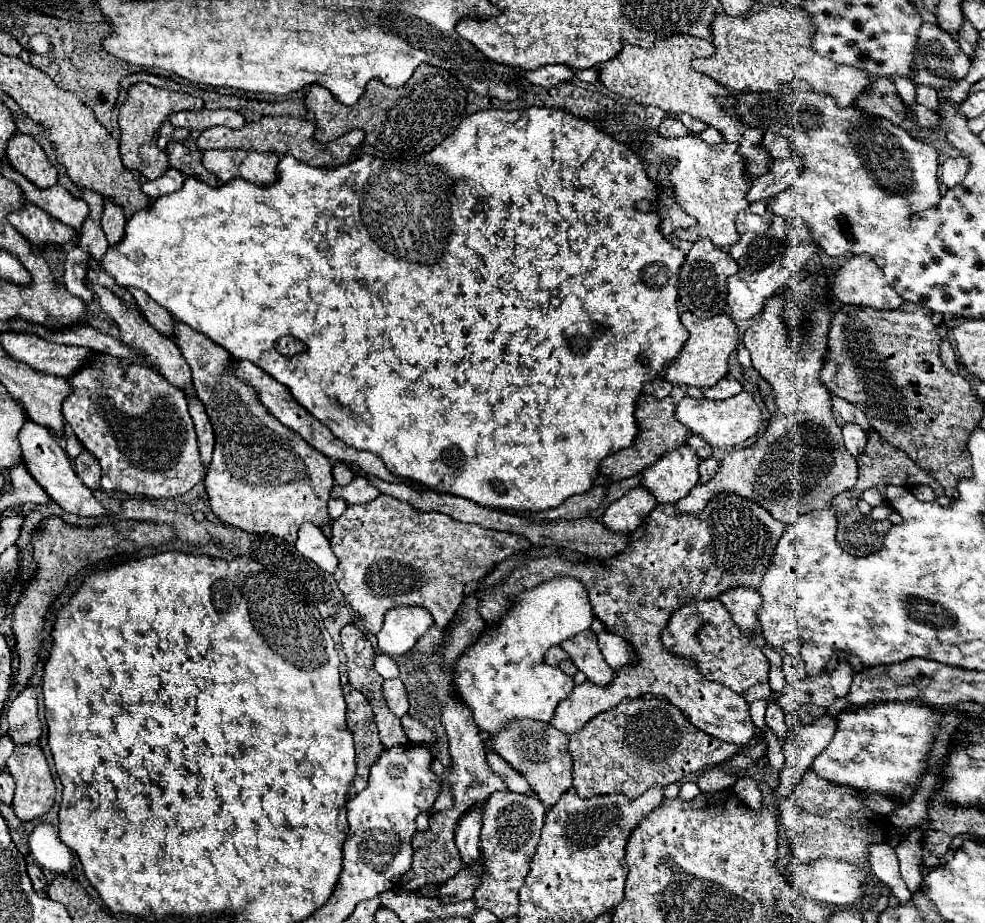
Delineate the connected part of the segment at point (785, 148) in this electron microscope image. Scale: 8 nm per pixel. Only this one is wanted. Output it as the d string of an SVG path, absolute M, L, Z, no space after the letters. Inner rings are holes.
M767 132L759 146L763 146L773 160L785 160L793 154L791 144L787 144L787 140L783 140L783 136L779 136L775 132Z

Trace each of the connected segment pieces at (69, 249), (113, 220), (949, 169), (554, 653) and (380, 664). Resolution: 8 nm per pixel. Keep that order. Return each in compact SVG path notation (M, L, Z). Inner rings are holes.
M67 242L65 246L65 252L67 252L67 260L65 260L65 274L63 274L63 284L65 288L81 298L87 306L93 302L93 290L87 286L87 268L85 268L85 262L87 262L87 252L83 252L83 248L79 248L77 242Z
M105 198L105 212L103 212L103 218L101 218L101 224L103 224L103 230L107 234L107 240L109 240L109 246L113 246L115 242L121 240L123 232L125 232L125 210L123 206L115 204L111 198Z
M949 158L941 166L941 184L947 188L955 188L967 172L967 160L965 158Z
M551 646L545 654L545 662L551 666L559 666L563 660L569 660L569 654L561 646Z
M377 656L375 658L375 670L383 676L383 678L397 678L399 676L399 668L397 668L397 662L391 658L391 656Z

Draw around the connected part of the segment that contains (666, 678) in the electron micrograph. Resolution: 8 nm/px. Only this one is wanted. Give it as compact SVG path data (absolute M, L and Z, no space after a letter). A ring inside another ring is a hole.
M735 494L715 496L699 514L679 516L673 504L659 504L647 520L645 534L619 552L619 556L607 560L589 558L585 562L571 562L559 556L533 558L519 566L507 582L487 590L479 612L487 626L495 626L509 610L513 598L523 590L533 590L557 576L573 576L585 586L593 614L599 616L609 632L623 636L637 650L637 662L617 670L617 678L605 688L591 682L575 686L573 692L557 704L549 722L551 726L565 734L573 734L599 712L617 706L623 698L653 694L675 704L699 730L719 740L747 746L755 736L755 726L745 698L731 692L727 686L709 682L701 676L695 660L671 656L661 644L661 632L671 614L689 600L715 600L723 592L739 586L757 590L783 532L783 522L775 520L755 502Z

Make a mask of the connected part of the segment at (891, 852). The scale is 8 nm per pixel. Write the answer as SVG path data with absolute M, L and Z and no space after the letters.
M887 842L883 844L873 844L869 848L869 862L871 862L871 870L873 874L887 884L893 894L899 898L899 902L909 902L911 900L911 892L907 888L907 884L903 882L901 874L899 874L899 864L897 864L897 856L895 856L895 848L891 848Z

